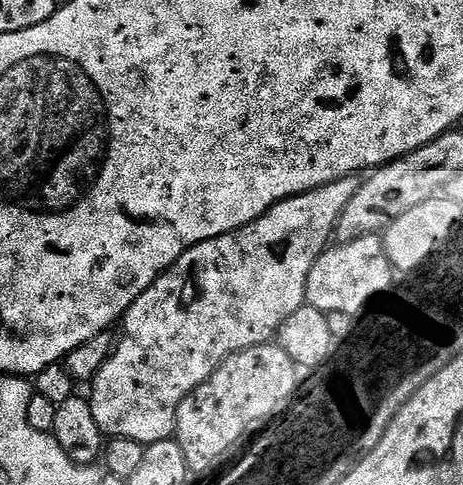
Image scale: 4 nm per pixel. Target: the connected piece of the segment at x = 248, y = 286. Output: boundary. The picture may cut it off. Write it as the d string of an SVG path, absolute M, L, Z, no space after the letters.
M359 176L343 177L309 193L303 193L278 203L270 211L266 211L261 217L254 219L254 223L250 223L238 231L218 235L206 243L198 243L194 247L190 247L165 273L161 273L159 279L145 293L138 295L136 302L124 312L123 318L119 322L120 337L118 333L118 340L115 342L112 352L108 354L100 370L96 372L96 378L90 382L90 389L92 389L90 400L94 411L94 423L98 423L105 438L134 439L145 447L159 441L173 440L176 431L176 416L182 399L186 399L202 383L206 383L206 379L210 379L210 375L214 375L217 367L230 355L234 355L238 351L246 351L255 345L269 344L279 334L286 319L290 319L290 315L294 315L294 311L304 308L306 304L306 279L310 279L310 271L314 267L314 263L321 257L325 249L329 248L336 232L338 219L346 207L346 203L350 203L350 199L354 199L354 195L360 190L360 183Z

